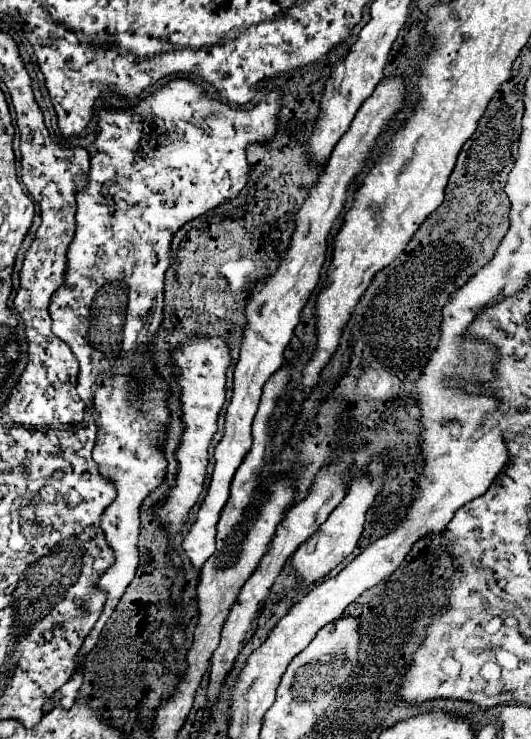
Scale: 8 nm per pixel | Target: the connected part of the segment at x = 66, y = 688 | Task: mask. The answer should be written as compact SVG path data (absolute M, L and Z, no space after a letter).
M80 670L80 674L76 674L76 678L72 678L72 682L68 682L68 684L62 686L62 700L60 700L60 704L64 708L68 708L68 706L74 704L76 696L78 696L80 684L82 684L82 670Z

